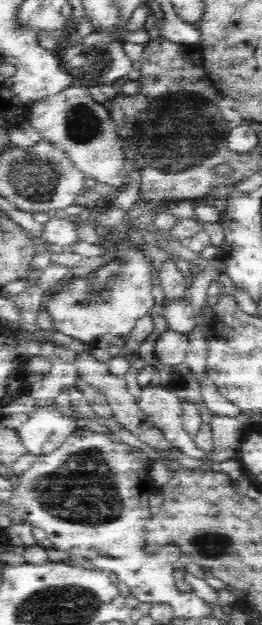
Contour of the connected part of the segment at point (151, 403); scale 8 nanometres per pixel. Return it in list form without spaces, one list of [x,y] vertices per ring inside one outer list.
[[[161,385],[142,387],[137,398],[137,405],[141,413],[159,429],[163,436],[185,455],[202,460],[204,454],[197,448],[194,440],[183,429],[181,415],[183,414],[182,401]]]

